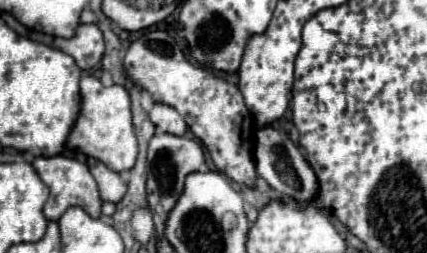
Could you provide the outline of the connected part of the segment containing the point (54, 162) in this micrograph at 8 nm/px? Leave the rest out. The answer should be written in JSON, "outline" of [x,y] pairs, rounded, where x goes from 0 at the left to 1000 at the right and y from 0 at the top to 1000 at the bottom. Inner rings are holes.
{"outline":[[[126,613],[126,621],[84,621],[75,652],[89,676],[89,692],[103,708],[103,723],[117,739],[117,779],[112,779],[112,794],[103,810],[103,858],[112,874],[136,874],[141,850],[159,818],[192,818],[220,866],[234,866],[239,787],[230,771],[230,739],[225,739],[220,700],[211,692],[206,660],[192,636],[178,636],[178,628],[150,621],[150,613]]]}

